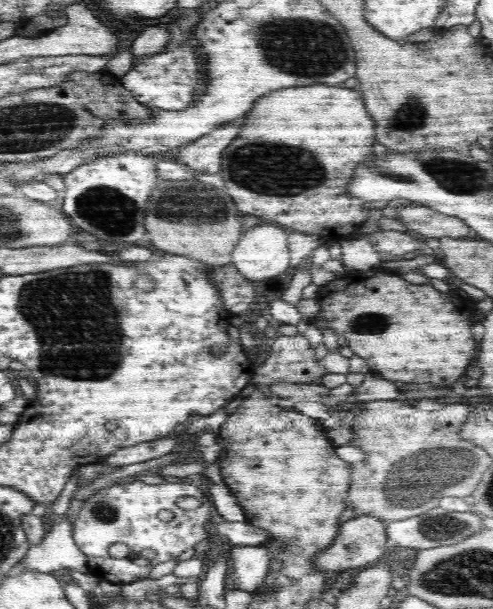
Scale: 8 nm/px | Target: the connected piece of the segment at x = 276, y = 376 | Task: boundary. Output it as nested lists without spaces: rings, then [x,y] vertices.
[[[298,334],[276,337],[265,362],[255,367],[250,382],[270,385],[279,381],[294,383],[320,382],[328,374],[321,359],[316,359],[315,348]]]

